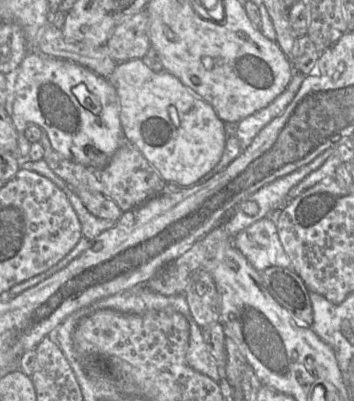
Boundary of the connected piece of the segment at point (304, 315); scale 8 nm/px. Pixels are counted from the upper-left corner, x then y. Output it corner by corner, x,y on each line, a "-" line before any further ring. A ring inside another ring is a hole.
271,266
260,272
270,295
301,325
312,327
313,312
309,290
301,277
285,267

